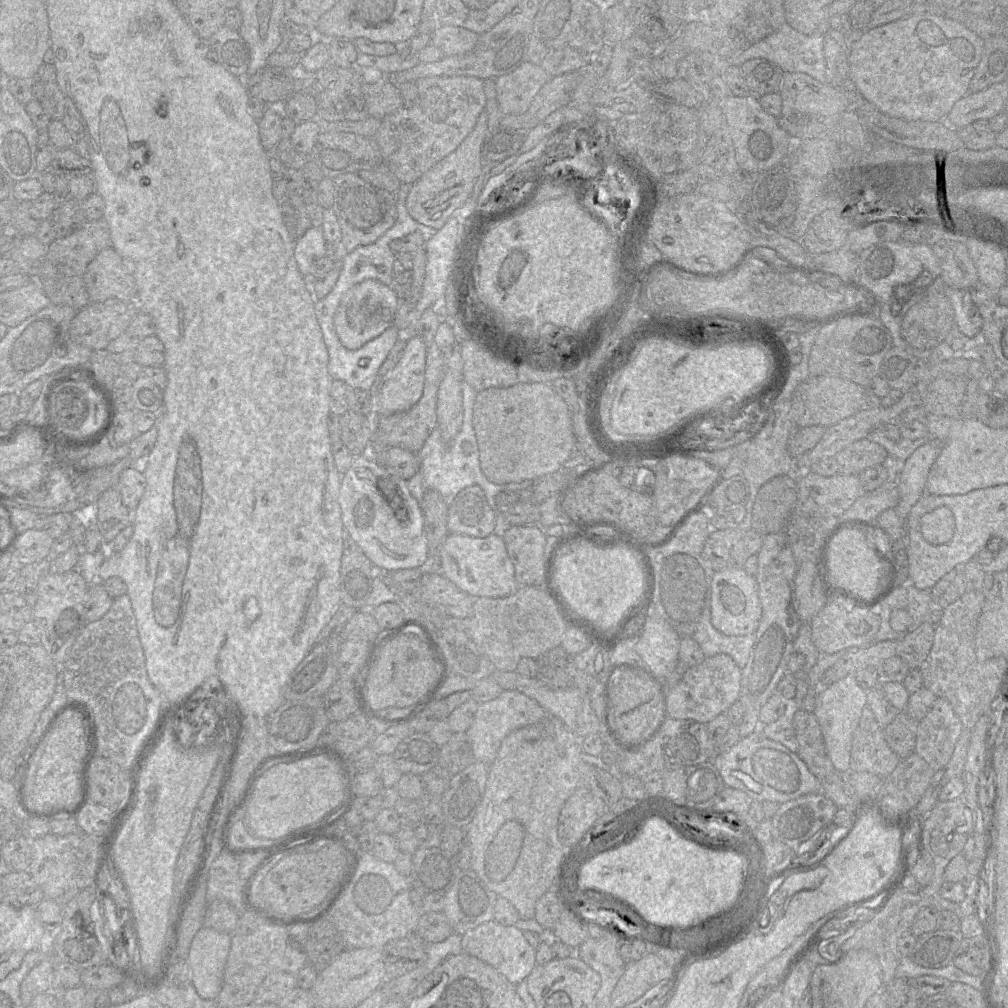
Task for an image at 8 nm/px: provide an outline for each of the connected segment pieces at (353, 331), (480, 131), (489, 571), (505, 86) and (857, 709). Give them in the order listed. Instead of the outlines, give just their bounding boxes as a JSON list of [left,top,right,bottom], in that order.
[[334,279,398,350],[406,109,488,229],[431,533,519,598],[495,61,552,115],[813,674,867,772]]

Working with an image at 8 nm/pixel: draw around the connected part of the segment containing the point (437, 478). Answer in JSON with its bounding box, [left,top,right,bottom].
[418,380,533,512]

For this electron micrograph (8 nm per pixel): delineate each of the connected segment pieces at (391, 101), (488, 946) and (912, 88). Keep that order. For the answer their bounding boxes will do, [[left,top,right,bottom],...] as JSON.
[[362,77,403,119],[461,920,536,984],[849,14,984,122]]

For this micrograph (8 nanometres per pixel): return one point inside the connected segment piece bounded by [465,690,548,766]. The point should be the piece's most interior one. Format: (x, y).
(495, 719)

